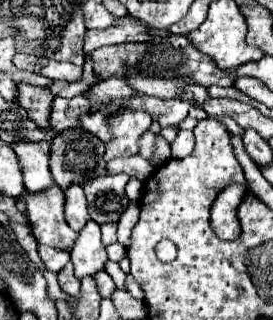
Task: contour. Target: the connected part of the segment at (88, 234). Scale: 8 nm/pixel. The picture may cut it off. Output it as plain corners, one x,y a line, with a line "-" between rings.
88,219
86,227
78,233
74,247
70,249
74,273
78,279
86,275
94,275
104,269
104,263
108,261
106,249
100,241
100,225

